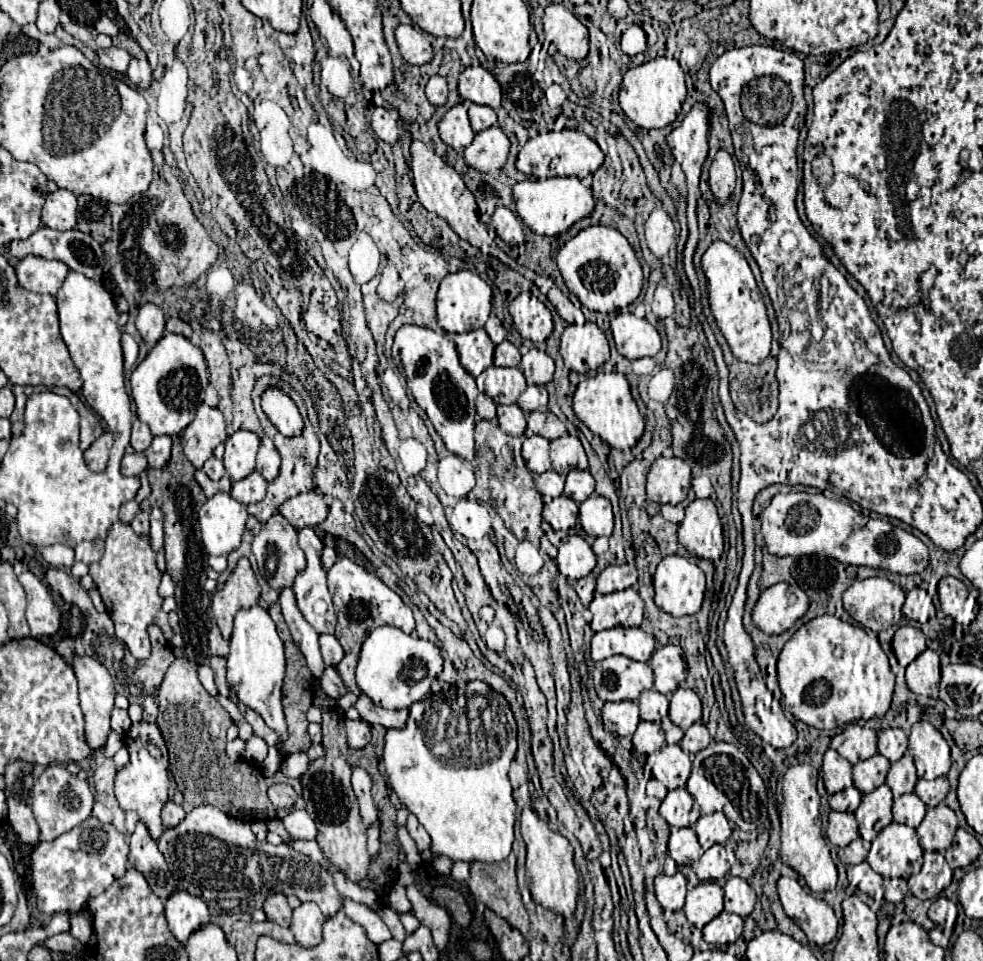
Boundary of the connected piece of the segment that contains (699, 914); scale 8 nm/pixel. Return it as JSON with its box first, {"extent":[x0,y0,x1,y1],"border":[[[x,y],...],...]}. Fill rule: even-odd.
{"extent":[686,882,724,928],"border":[[[700,882],[694,890],[686,896],[686,918],[696,926],[704,928],[712,918],[722,912],[722,898],[724,890],[716,882]]]}

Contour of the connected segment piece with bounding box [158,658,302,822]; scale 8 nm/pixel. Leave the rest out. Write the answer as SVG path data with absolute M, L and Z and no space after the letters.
M176 658L170 664L158 690L158 706L158 728L168 746L170 774L184 796L184 812L192 812L200 804L210 804L214 808L220 808L224 814L232 814L240 820L270 820L284 816L284 812L272 806L268 800L266 792L272 784L290 782L300 796L302 786L298 780L290 780L280 772L272 778L266 778L258 766L254 768L246 760L238 764L226 756L226 730L232 724L232 718L222 708L222 704L202 688L196 668L188 664L186 658Z

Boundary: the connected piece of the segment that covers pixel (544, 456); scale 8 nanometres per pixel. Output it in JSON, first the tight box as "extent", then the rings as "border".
{"extent":[522,436,550,474],"border":[[[528,436],[522,444],[522,458],[526,462],[526,468],[534,474],[542,474],[550,468],[550,440],[542,436]]]}

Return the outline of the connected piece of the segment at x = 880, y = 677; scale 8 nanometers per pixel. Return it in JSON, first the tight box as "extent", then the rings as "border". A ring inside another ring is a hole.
{"extent":[778,614,894,730],"border":[[[828,614],[802,624],[784,644],[778,658],[778,682],[784,706],[796,720],[820,730],[832,730],[856,720],[882,718],[892,702],[894,678],[876,636]]]}

